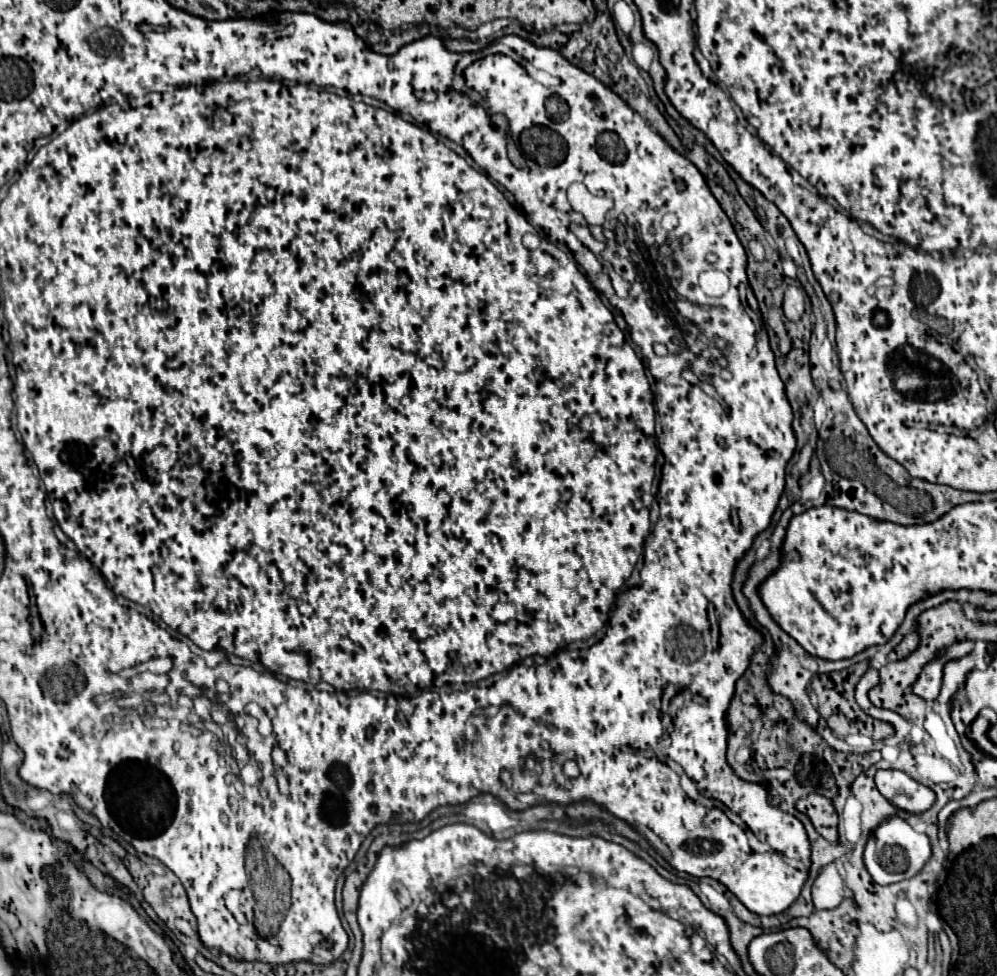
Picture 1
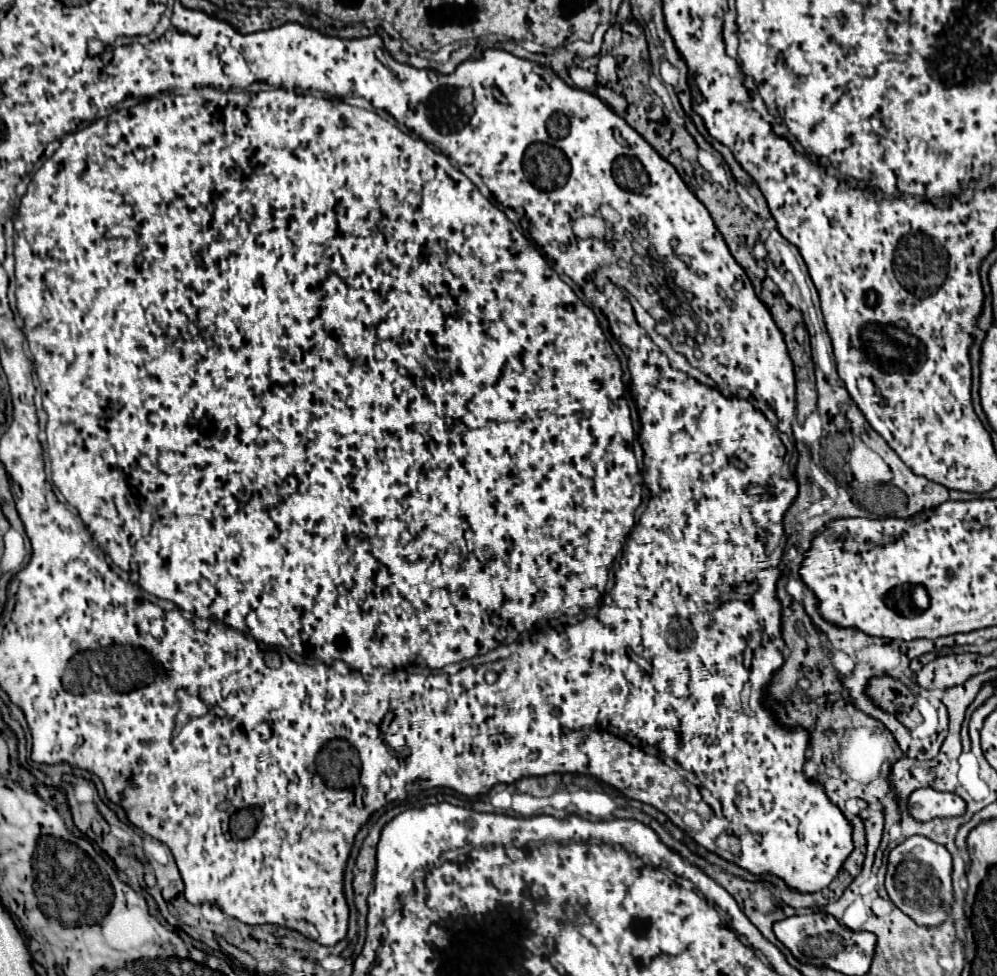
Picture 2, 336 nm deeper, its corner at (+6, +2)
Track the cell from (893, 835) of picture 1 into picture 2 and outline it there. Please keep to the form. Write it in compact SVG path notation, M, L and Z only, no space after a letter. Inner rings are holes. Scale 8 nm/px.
M911 836L889 852L885 890L893 904L921 926L937 926L947 918L953 900L951 854L945 846L925 838Z

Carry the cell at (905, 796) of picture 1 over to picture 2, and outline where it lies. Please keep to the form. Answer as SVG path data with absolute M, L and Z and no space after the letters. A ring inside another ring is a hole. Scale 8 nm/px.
M919 788L909 794L907 800L909 814L919 820L927 822L933 818L951 818L965 812L965 802L953 792L939 792L933 788Z

